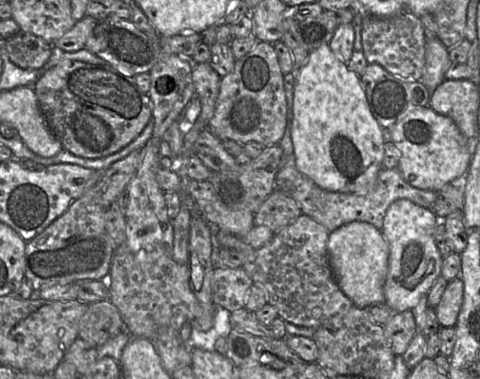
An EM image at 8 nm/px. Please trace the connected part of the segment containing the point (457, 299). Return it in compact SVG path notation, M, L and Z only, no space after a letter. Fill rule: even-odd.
M456 278L449 282L440 303L435 308L439 324L442 328L458 329L462 322L464 304L464 282Z

